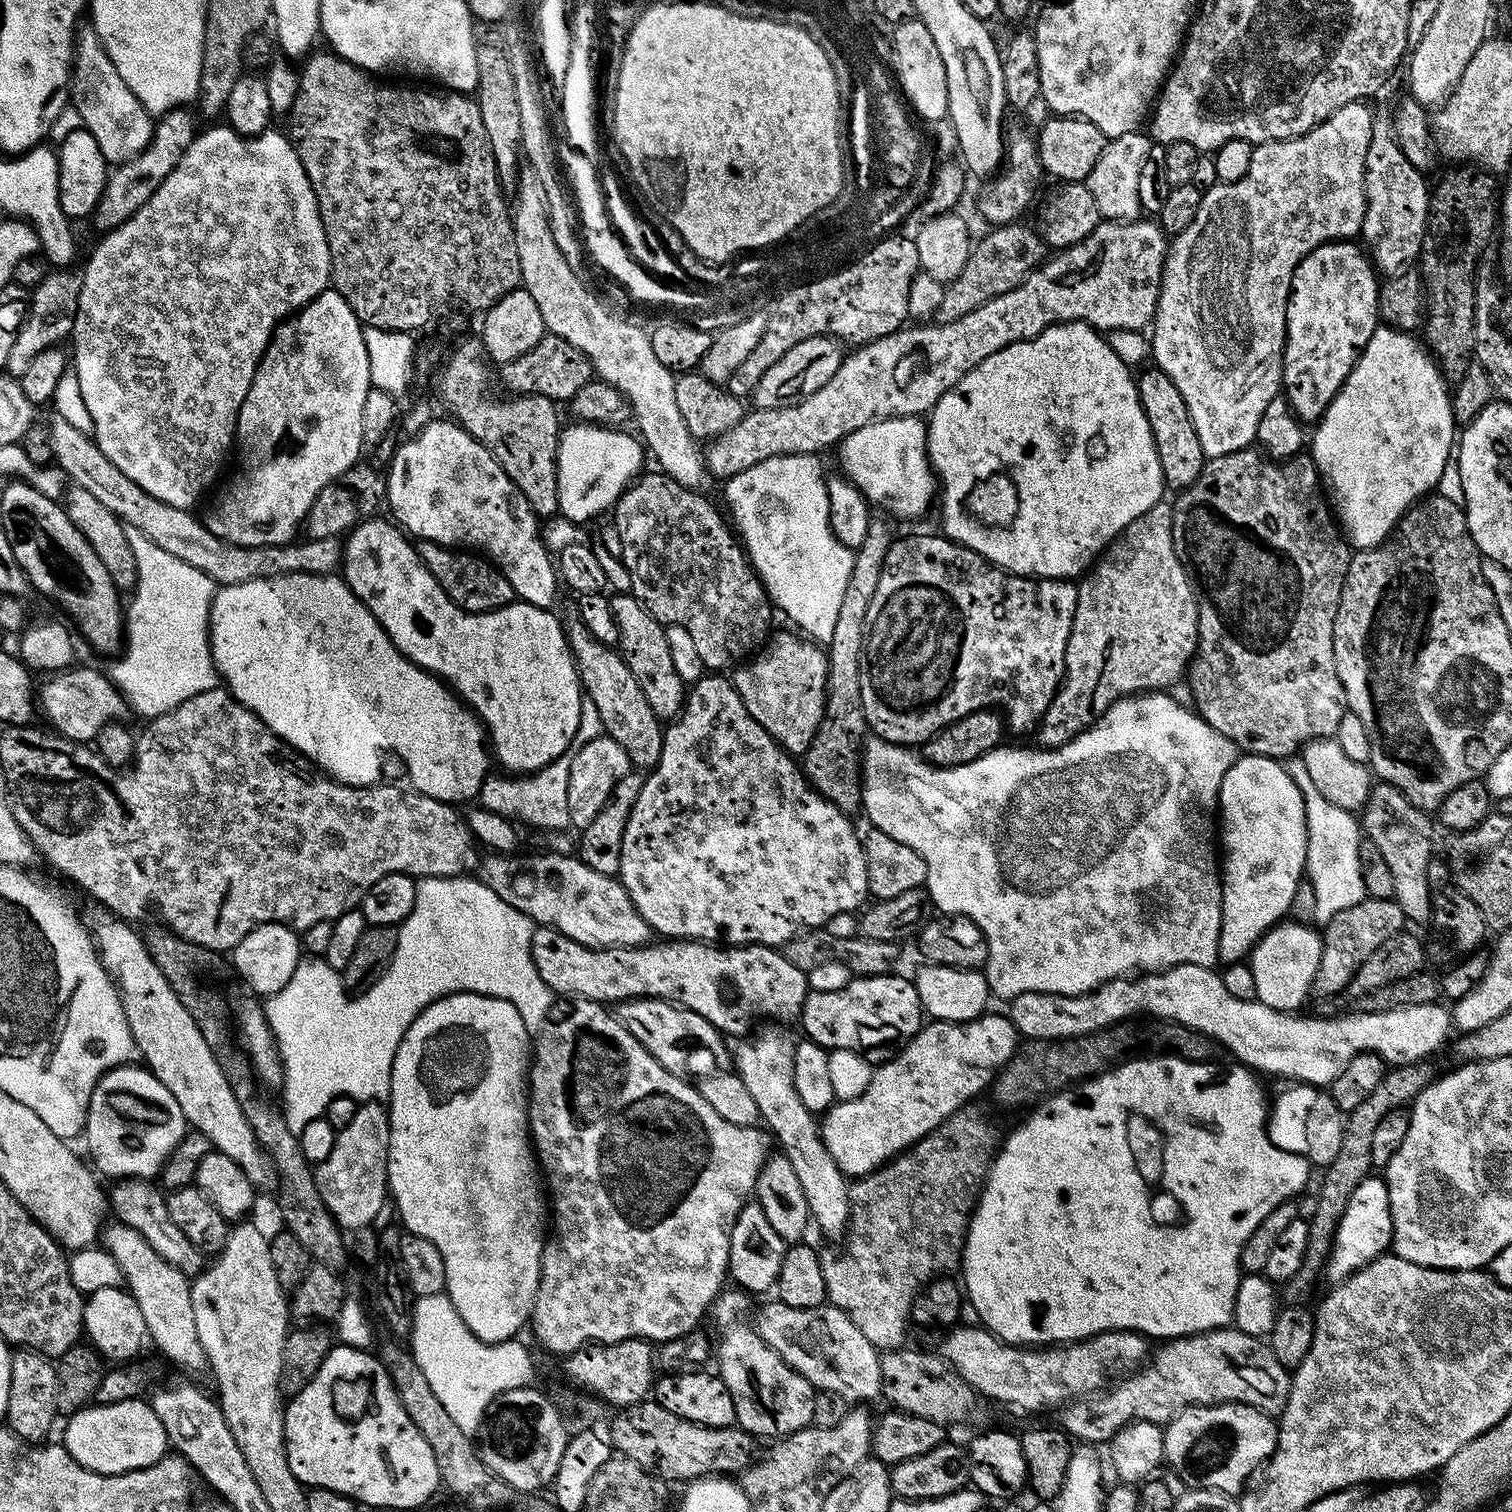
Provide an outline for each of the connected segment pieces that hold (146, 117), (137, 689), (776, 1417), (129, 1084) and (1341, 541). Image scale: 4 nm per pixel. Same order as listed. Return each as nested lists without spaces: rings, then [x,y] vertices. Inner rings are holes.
[[[88,24],[83,25],[76,34],[69,99],[80,118],[79,123],[94,136],[109,166],[124,164],[151,142],[155,128],[153,115],[145,111],[144,104],[138,102],[137,96],[122,80],[96,31]]]
[[[124,524],[124,533],[130,550],[134,550],[138,579],[131,593],[132,601],[126,604],[126,639],[119,653],[121,656],[112,664],[110,679],[119,688],[131,711],[133,708],[143,718],[155,718],[174,710],[186,702],[186,698],[194,698],[194,694],[217,687],[218,673],[212,661],[212,648],[208,644],[208,618],[214,585],[211,578],[202,574],[202,570],[182,562],[182,558],[174,558],[174,554],[166,554],[162,546],[154,546],[142,530],[134,530],[134,526]]]
[[[725,1290],[721,1292],[720,1297],[716,1299],[714,1307],[711,1309],[711,1319],[716,1319],[724,1327],[724,1333],[720,1336],[720,1345],[715,1345],[714,1360],[720,1363],[718,1375],[720,1380],[730,1390],[730,1398],[734,1398],[734,1414],[736,1415],[736,1424],[749,1432],[754,1438],[760,1436],[772,1436],[771,1438],[783,1438],[789,1436],[792,1432],[797,1432],[812,1424],[812,1415],[814,1414],[814,1398],[817,1389],[813,1388],[802,1374],[798,1374],[783,1358],[765,1342],[755,1327],[751,1323],[743,1324],[736,1320],[748,1308],[749,1293],[743,1290]]]
[[[121,1066],[105,1072],[88,1103],[82,1136],[88,1139],[91,1163],[101,1177],[137,1180],[159,1177],[160,1168],[186,1131],[186,1121],[178,1102],[174,1102],[174,1094],[147,1067],[136,1067]]]
[[[1249,446],[1225,456],[1213,456],[1205,463],[1198,479],[1177,496],[1180,497],[1172,504],[1174,550],[1186,570],[1193,592],[1196,593],[1196,609],[1198,610],[1200,638],[1196,645],[1196,655],[1192,657],[1192,663],[1188,665],[1186,673],[1188,688],[1192,691],[1193,701],[1191,700],[1191,703],[1195,711],[1207,724],[1214,726],[1218,734],[1226,734],[1226,738],[1234,741],[1241,753],[1269,756],[1271,760],[1283,761],[1289,756],[1297,755],[1310,740],[1326,740],[1335,737],[1338,722],[1342,722],[1345,712],[1348,711],[1348,699],[1346,690],[1342,690],[1342,682],[1338,678],[1338,670],[1334,662],[1334,622],[1338,614],[1342,586],[1353,553],[1334,519],[1333,509],[1322,491],[1320,473],[1317,472],[1316,463],[1312,461],[1311,455],[1301,454],[1290,460],[1277,462],[1265,456],[1263,451]],[[1264,596],[1272,596],[1272,604],[1276,608],[1300,607],[1300,613],[1297,616],[1288,612],[1284,616],[1284,625],[1273,626],[1273,634],[1281,636],[1280,645],[1277,648],[1264,649]],[[1264,712],[1268,716],[1281,716],[1284,720],[1264,720]]]

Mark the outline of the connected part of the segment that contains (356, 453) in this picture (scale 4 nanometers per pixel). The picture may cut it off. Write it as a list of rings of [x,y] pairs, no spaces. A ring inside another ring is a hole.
[[[335,290],[319,292],[305,308],[301,308],[299,312],[281,322],[272,334],[272,343],[268,345],[268,349],[258,362],[258,370],[254,374],[250,390],[236,415],[236,431],[234,433],[234,456],[235,452],[237,456],[236,473],[233,474],[232,481],[225,486],[224,493],[217,498],[212,513],[206,516],[206,523],[211,532],[218,534],[218,538],[229,540],[231,544],[238,546],[289,543],[295,537],[292,535],[296,531],[298,533],[301,531],[304,518],[308,515],[318,490],[322,490],[322,486],[332,483],[333,480],[337,480],[346,469],[351,468],[361,459],[360,448],[365,447],[362,438],[362,406],[366,402],[366,394],[371,387],[370,358],[366,358],[364,328],[354,314],[354,310],[350,310],[350,306],[346,306],[346,298],[342,298],[342,294],[338,294]]]

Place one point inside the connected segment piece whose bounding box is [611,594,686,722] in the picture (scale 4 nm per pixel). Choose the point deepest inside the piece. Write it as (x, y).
(642, 644)

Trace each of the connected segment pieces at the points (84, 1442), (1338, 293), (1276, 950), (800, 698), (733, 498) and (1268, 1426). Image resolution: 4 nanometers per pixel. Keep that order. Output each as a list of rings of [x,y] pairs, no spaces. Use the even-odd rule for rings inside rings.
[[[133,1398],[113,1404],[93,1403],[67,1417],[62,1443],[66,1451],[86,1470],[113,1476],[133,1472],[158,1462],[169,1451],[168,1435],[158,1422],[151,1403]]]
[[[1334,240],[1318,246],[1298,262],[1286,306],[1282,395],[1290,402],[1301,422],[1319,422],[1330,402],[1334,402],[1342,390],[1346,378],[1350,378],[1364,347],[1378,327],[1380,286],[1381,281],[1367,251],[1352,240]]]
[[[1281,922],[1271,928],[1250,953],[1250,967],[1257,986],[1256,999],[1279,1012],[1295,1013],[1304,999],[1309,999],[1315,971],[1318,970],[1319,956],[1322,954],[1321,933],[1315,927],[1295,922]]]
[[[775,631],[755,658],[739,665],[730,679],[750,716],[789,755],[802,756],[824,720],[828,657],[817,643],[794,634]]]
[[[815,455],[807,456],[775,456],[766,458],[766,462],[758,462],[758,466],[750,466],[750,470],[742,470],[742,474],[731,476],[723,485],[724,496],[728,499],[728,508],[732,511],[731,523],[742,541],[742,547],[748,553],[749,561],[756,570],[756,575],[764,583],[764,591],[768,593],[768,599],[772,601],[777,609],[780,608],[797,624],[804,628],[803,635],[816,642],[826,642],[834,638],[834,625],[838,622],[838,610],[842,606],[842,598],[846,595],[846,582],[850,582],[850,570],[854,570],[855,551],[846,547],[838,537],[832,532],[830,526],[830,514],[832,513],[832,503],[828,497],[828,481],[826,472],[820,469],[820,464]]]
[[[1246,1404],[1188,1407],[1169,1420],[1163,1429],[1163,1459],[1176,1471],[1184,1486],[1236,1494],[1245,1487],[1243,1484],[1256,1467],[1259,1469],[1272,1459],[1277,1446],[1277,1427],[1277,1421],[1271,1415]]]

